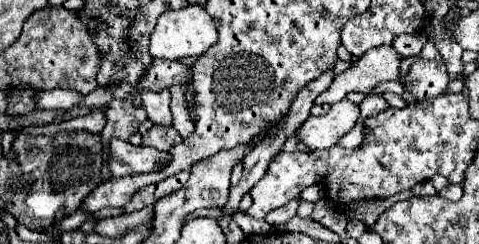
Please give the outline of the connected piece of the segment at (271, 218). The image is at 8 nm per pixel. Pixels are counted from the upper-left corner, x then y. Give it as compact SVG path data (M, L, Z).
M297 199L289 201L287 205L283 205L283 207L279 207L279 209L273 209L273 211L265 217L265 221L267 221L269 225L283 225L283 223L287 223L295 213L297 213Z

